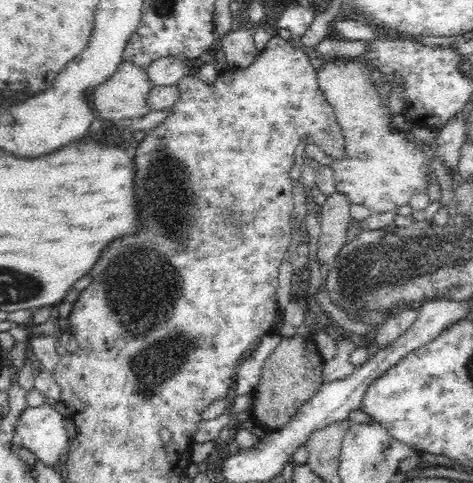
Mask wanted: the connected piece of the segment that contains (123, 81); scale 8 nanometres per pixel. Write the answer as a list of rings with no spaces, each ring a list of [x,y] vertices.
[[[122,61],[106,82],[89,90],[87,100],[93,106],[93,112],[98,119],[113,121],[114,119],[140,118],[152,111],[147,105],[147,94],[152,87],[146,68]]]

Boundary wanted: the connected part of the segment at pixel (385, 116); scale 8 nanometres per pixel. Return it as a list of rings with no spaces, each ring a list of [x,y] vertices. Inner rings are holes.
[[[362,57],[329,59],[316,69],[317,83],[342,129],[346,156],[343,160],[334,161],[320,147],[308,145],[305,157],[332,164],[332,171],[336,174],[335,190],[346,195],[350,205],[362,205],[376,213],[397,212],[399,207],[410,202],[415,192],[428,188],[429,174],[440,174],[439,182],[444,180],[444,176],[437,165],[432,166],[432,157],[424,154],[424,150],[421,150],[408,131],[396,128],[392,123],[394,113],[388,104],[384,105],[382,94],[378,92],[383,80],[372,79],[370,75],[375,68]]]

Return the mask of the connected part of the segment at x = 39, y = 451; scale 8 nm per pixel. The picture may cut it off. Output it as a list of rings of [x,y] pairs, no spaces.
[[[46,404],[36,406],[36,408],[25,408],[20,416],[20,420],[16,423],[16,434],[21,438],[21,445],[30,450],[37,460],[43,462],[46,466],[54,466],[57,464],[62,455],[69,448],[69,436],[65,429],[65,418],[59,414],[54,407]]]

